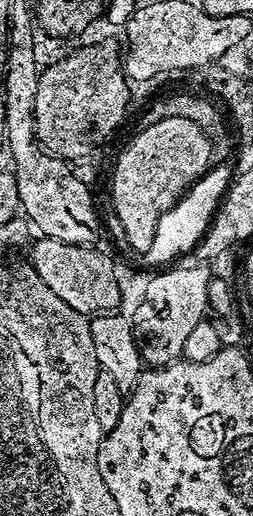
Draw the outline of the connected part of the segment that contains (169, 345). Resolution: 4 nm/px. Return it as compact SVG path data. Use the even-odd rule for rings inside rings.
M190 263L186 269L166 268L157 271L145 285L145 298L131 313L131 320L141 347L141 359L146 366L160 367L178 360L191 331L200 321L206 320L210 308L208 287L211 273L201 263ZM166 272L166 273L163 273Z

